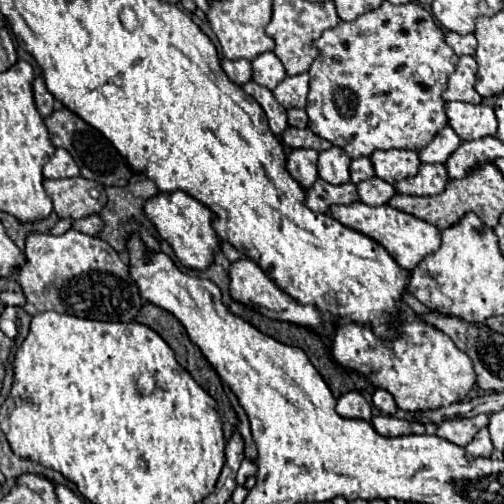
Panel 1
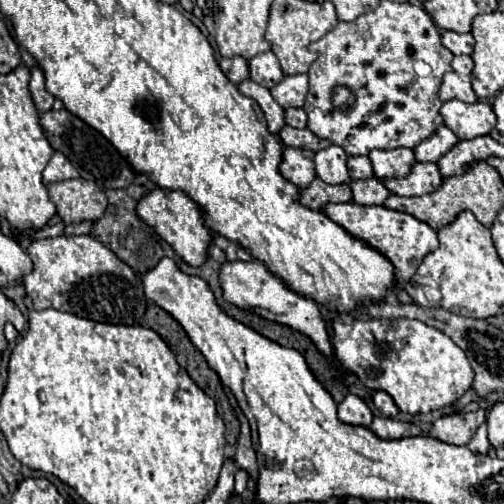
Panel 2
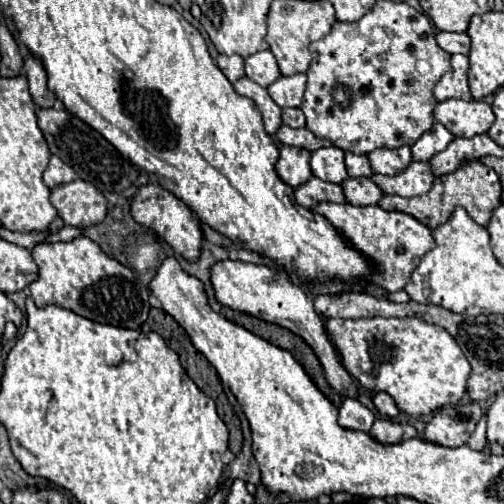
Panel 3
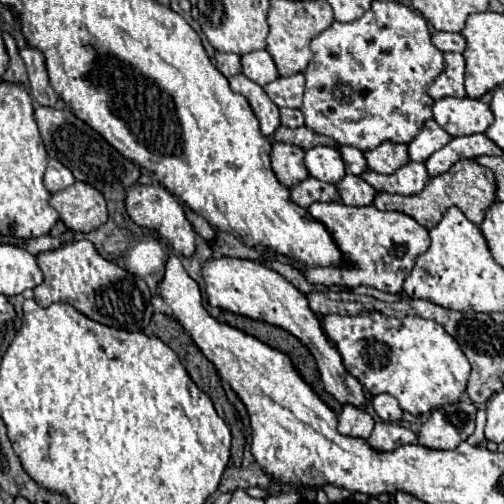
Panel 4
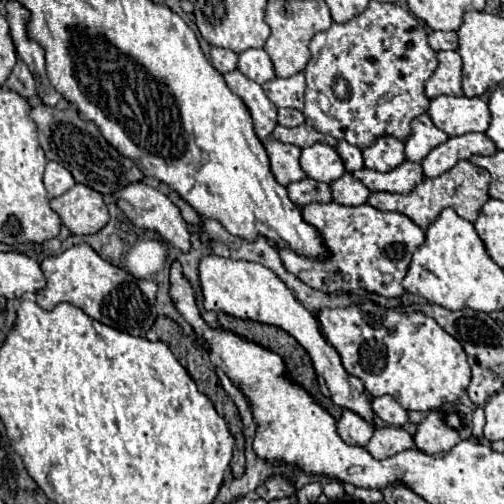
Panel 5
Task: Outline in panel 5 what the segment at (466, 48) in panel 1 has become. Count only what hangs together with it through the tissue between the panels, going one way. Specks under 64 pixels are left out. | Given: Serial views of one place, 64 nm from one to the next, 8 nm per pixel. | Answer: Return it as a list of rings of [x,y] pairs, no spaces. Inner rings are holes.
[[[430,32],[428,44],[432,50],[456,50],[458,48],[458,36],[456,32]]]

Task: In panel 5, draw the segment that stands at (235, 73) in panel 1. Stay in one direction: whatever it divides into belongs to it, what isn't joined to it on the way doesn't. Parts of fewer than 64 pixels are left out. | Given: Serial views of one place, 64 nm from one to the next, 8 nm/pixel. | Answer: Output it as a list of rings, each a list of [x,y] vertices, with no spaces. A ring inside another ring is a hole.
[[[212,46],[210,48],[210,60],[212,60],[212,66],[218,70],[218,72],[230,72],[236,68],[238,64],[238,54],[232,52],[232,50],[226,50],[226,48],[216,48]]]

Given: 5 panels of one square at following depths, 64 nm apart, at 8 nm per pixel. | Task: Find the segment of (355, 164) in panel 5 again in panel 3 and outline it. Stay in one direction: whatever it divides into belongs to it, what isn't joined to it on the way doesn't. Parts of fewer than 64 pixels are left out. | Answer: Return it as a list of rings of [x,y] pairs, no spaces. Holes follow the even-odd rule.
[[[346,152],[346,168],[348,168],[348,176],[372,176],[372,168],[368,162],[368,156],[364,154],[354,154],[354,152]]]

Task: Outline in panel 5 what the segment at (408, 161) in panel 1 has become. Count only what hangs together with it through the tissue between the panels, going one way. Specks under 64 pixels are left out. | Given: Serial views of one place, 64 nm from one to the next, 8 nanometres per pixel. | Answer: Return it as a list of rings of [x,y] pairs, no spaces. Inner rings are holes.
[[[380,136],[376,142],[362,150],[364,154],[364,166],[378,170],[378,172],[390,172],[398,164],[402,164],[404,158],[404,144],[396,140],[394,136]]]

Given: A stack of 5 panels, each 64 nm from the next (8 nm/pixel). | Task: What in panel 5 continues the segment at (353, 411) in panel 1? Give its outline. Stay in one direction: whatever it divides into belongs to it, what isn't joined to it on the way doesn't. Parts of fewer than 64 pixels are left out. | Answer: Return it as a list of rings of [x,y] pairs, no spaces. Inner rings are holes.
[[[344,410],[340,422],[338,422],[338,434],[340,438],[346,442],[346,444],[352,444],[352,446],[366,446],[368,440],[372,438],[372,426],[362,420],[358,414],[350,412],[350,410]]]

